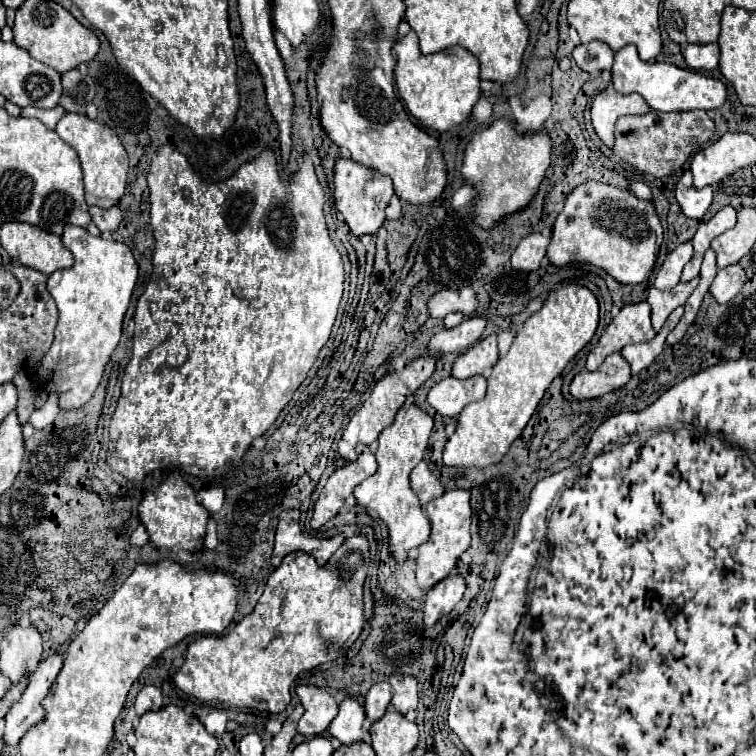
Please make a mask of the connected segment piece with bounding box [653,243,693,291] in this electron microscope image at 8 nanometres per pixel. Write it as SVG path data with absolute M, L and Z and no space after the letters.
M683 243L679 247L675 247L667 259L663 261L661 269L657 271L657 277L653 281L653 287L665 291L665 289L673 289L673 285L679 283L679 277L681 277L681 271L685 267L685 263L693 257L693 247L691 243Z

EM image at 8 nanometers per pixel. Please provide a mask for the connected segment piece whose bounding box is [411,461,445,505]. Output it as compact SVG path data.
M421 461L413 471L411 471L411 487L417 493L421 505L427 505L429 501L437 499L443 495L443 487L439 483L439 479L429 471L427 463Z

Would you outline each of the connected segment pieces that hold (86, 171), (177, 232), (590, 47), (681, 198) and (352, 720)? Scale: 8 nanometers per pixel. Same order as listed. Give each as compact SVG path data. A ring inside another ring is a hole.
M65 113L63 119L57 123L55 131L79 155L87 205L97 205L103 209L117 205L125 193L127 167L129 167L129 157L119 137L107 125L91 121L87 115L75 115L75 113Z
M163 145L157 149L155 157L151 159L147 183L149 183L149 201L151 201L151 227L153 227L153 237L155 237L153 273L143 295L137 299L137 305L135 305L133 321L135 321L137 335L133 337L133 359L127 365L125 375L123 375L121 399L111 417L109 467L121 473L129 481L143 481L147 473L161 467L169 467L173 463L189 465L188 472L195 477L223 475L243 459L251 441L261 437L273 425L281 409L289 403L297 387L307 377L321 347L329 341L329 333L335 323L337 309L343 295L343 261L337 247L329 239L327 223L323 217L323 203L325 203L323 187L319 185L313 163L305 153L303 153L301 167L293 173L293 179L281 179L281 175L277 173L277 161L275 161L273 151L265 149L253 161L241 165L233 177L219 183L209 183L189 165L185 155L181 155L177 149L169 145ZM159 341L171 341L171 367L169 363L167 363L167 369L159 365L155 375L153 373L147 375L141 371L141 365L147 363L147 357L151 353L157 355Z
M593 41L593 43L585 43L585 45L577 45L573 49L573 59L575 63L587 71L587 73L601 73L605 69L611 69L613 65L613 51L601 43L601 41Z
M685 171L679 179L679 183L675 185L675 199L681 207L681 211L691 217L691 219L701 219L703 213L709 209L711 199L713 199L713 191L711 187L705 189L695 189L693 187L693 177L691 171Z
M345 699L339 703L339 713L331 721L329 731L343 745L351 745L355 741L371 741L369 723L365 723L365 709L355 699Z

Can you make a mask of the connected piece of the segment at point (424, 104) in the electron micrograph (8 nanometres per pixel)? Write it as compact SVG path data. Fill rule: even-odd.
M413 31L395 43L395 85L399 97L405 101L409 113L417 117L425 127L435 131L447 131L463 123L477 99L481 97L479 89L479 61L463 47L455 47L453 53L439 51L423 57L419 53L419 41Z

